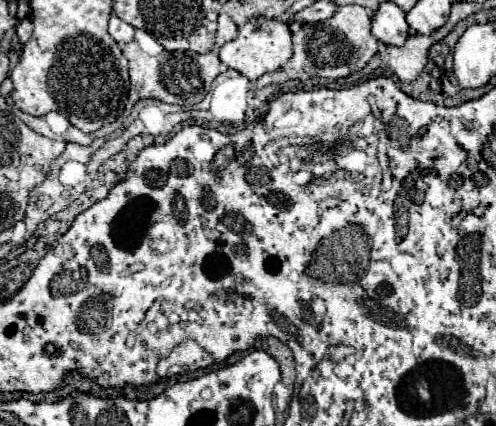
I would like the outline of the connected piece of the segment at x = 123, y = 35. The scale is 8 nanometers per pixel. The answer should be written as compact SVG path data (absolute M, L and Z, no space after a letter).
M112 14L112 18L110 18L108 32L118 44L126 44L126 42L134 40L134 28L130 24L126 24L124 20L120 20L116 14Z

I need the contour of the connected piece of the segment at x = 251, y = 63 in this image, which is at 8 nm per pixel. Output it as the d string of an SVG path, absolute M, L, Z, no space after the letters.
M256 18L252 22L246 22L238 30L238 38L232 42L226 42L220 48L222 64L244 74L252 82L258 80L266 72L280 70L290 58L292 58L292 38L290 38L288 26L278 20L268 20L268 18Z

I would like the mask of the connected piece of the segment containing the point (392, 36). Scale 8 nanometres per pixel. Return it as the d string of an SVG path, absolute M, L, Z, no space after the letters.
M382 2L372 18L372 34L390 46L402 46L410 34L406 14L394 2Z

